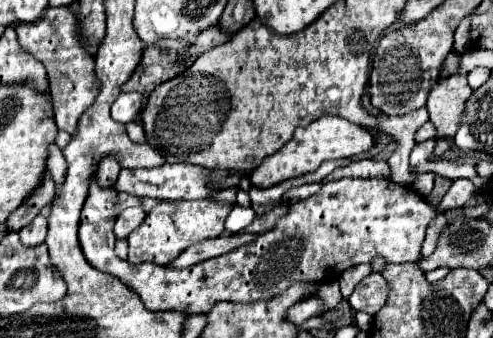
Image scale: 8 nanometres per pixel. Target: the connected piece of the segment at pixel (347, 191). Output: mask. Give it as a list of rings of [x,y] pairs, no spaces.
[[[94,171],[92,187],[88,189],[88,199],[84,201],[80,215],[78,239],[88,263],[92,263],[92,267],[100,271],[112,273],[122,283],[126,283],[132,291],[140,295],[144,307],[148,307],[150,311],[182,311],[190,315],[202,315],[208,313],[218,301],[268,301],[292,287],[296,281],[334,281],[346,269],[360,263],[370,263],[376,255],[382,255],[388,263],[418,261],[420,247],[432,219],[438,213],[464,207],[474,191],[476,187],[470,179],[456,179],[450,191],[444,195],[442,203],[438,207],[430,207],[428,201],[424,201],[414,189],[392,183],[390,179],[346,177],[324,183],[318,195],[290,205],[290,213],[284,215],[274,229],[260,233],[258,237],[248,233],[238,237],[222,235],[218,239],[208,239],[188,247],[168,267],[162,267],[152,263],[130,265],[128,261],[122,261],[116,255],[116,237],[112,231],[114,221],[118,217],[118,211],[114,209],[116,191],[110,187],[100,187],[96,183]]]

